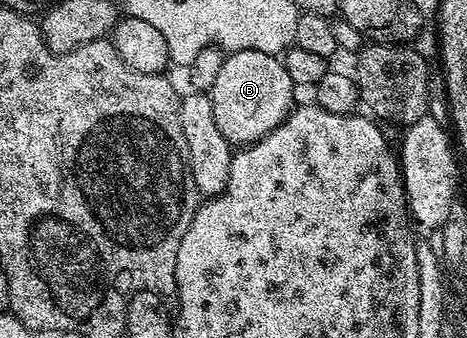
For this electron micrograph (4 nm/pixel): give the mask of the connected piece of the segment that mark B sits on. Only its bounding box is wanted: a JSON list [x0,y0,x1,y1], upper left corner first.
[210,51,294,145]

